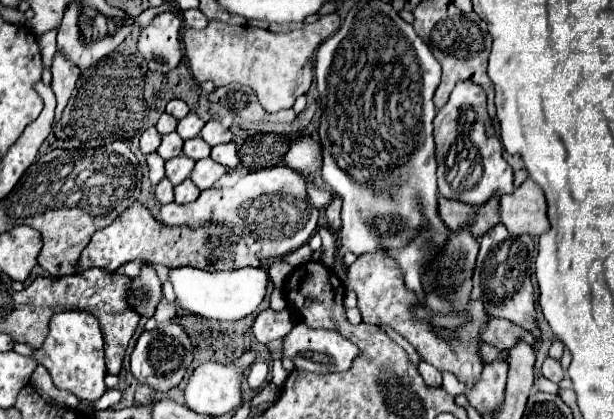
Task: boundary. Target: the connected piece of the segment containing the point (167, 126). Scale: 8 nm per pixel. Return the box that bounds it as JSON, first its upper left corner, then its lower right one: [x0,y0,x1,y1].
[156,113,178,135]

